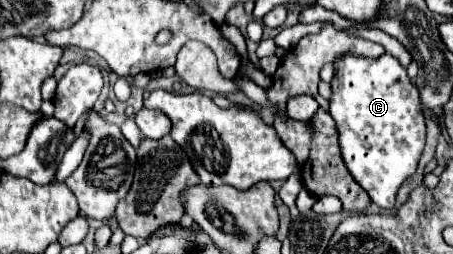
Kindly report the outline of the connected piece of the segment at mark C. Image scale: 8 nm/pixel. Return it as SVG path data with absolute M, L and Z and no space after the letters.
M383 53L377 59L361 57L361 55L343 55L335 59L335 75L331 81L331 97L329 97L329 115L333 117L339 133L341 157L355 181L363 185L373 203L381 209L391 211L395 207L395 197L399 187L407 177L417 171L417 163L421 151L425 147L425 117L421 109L421 97L417 85L409 79L405 67L391 55Z

